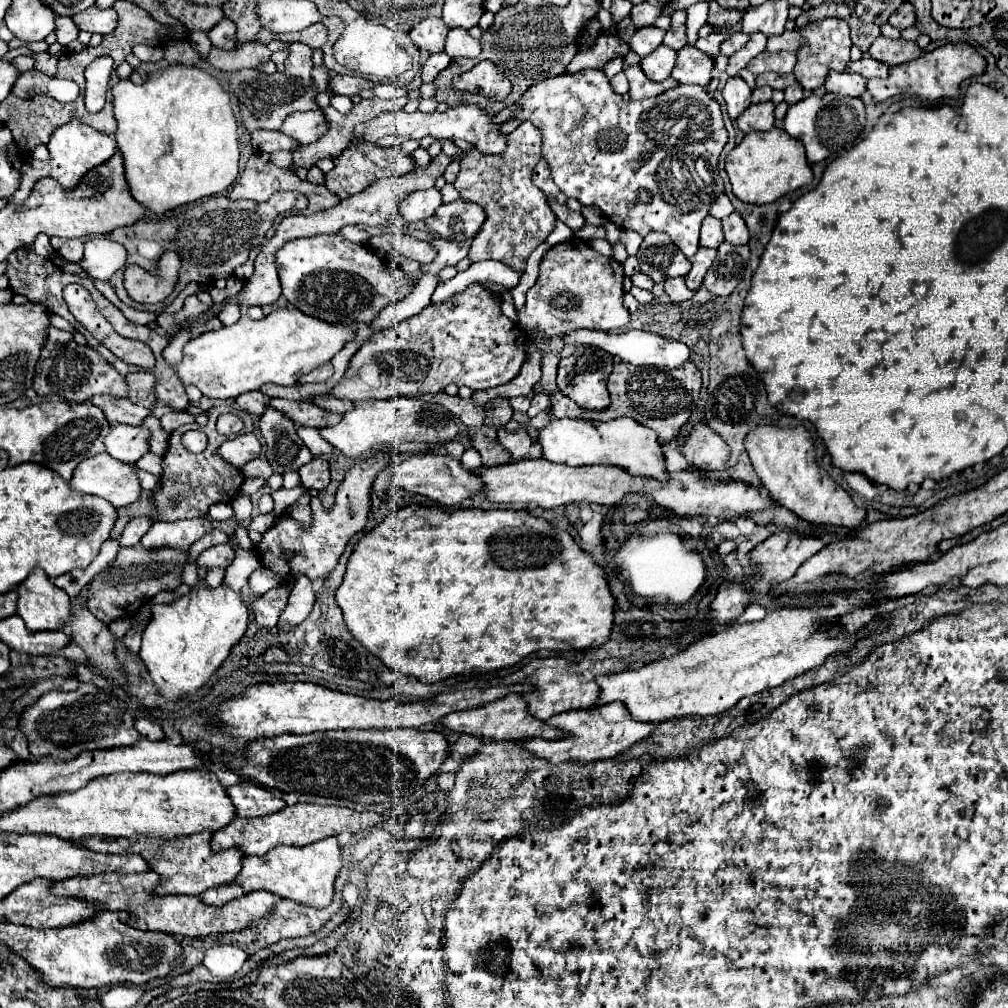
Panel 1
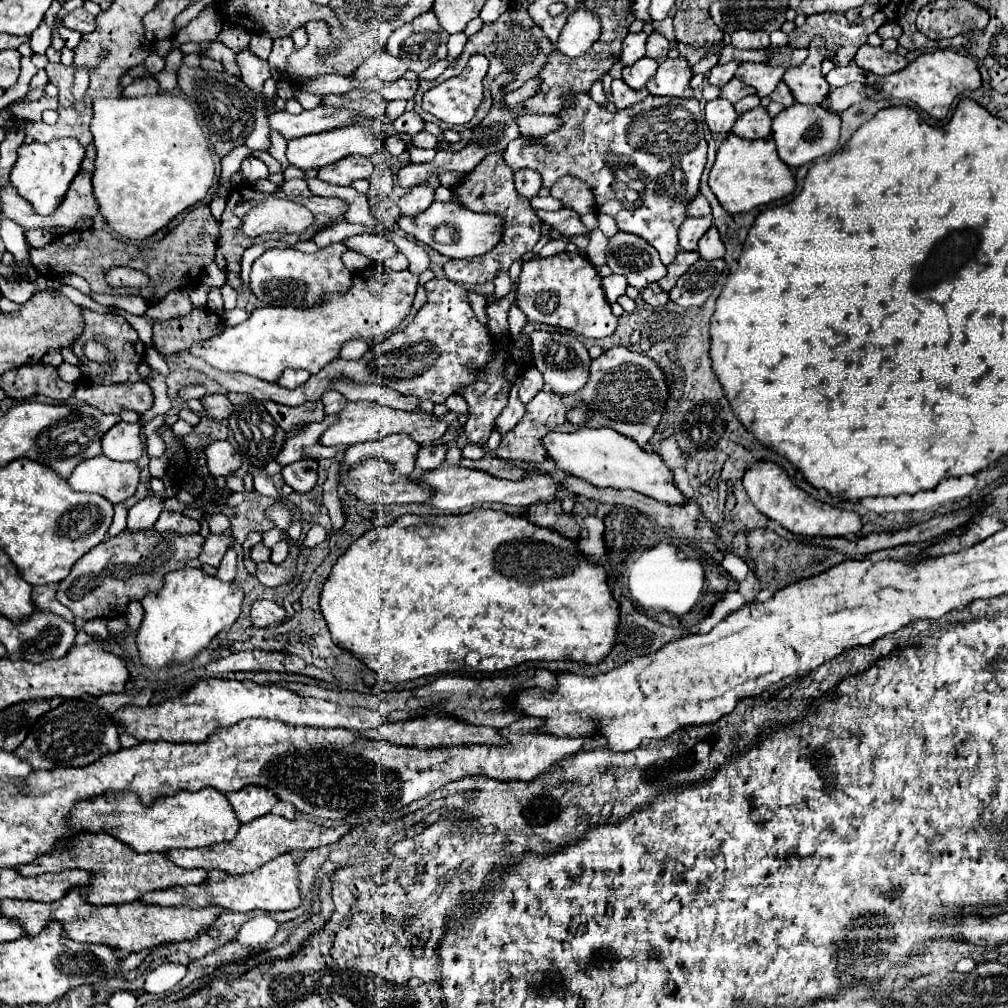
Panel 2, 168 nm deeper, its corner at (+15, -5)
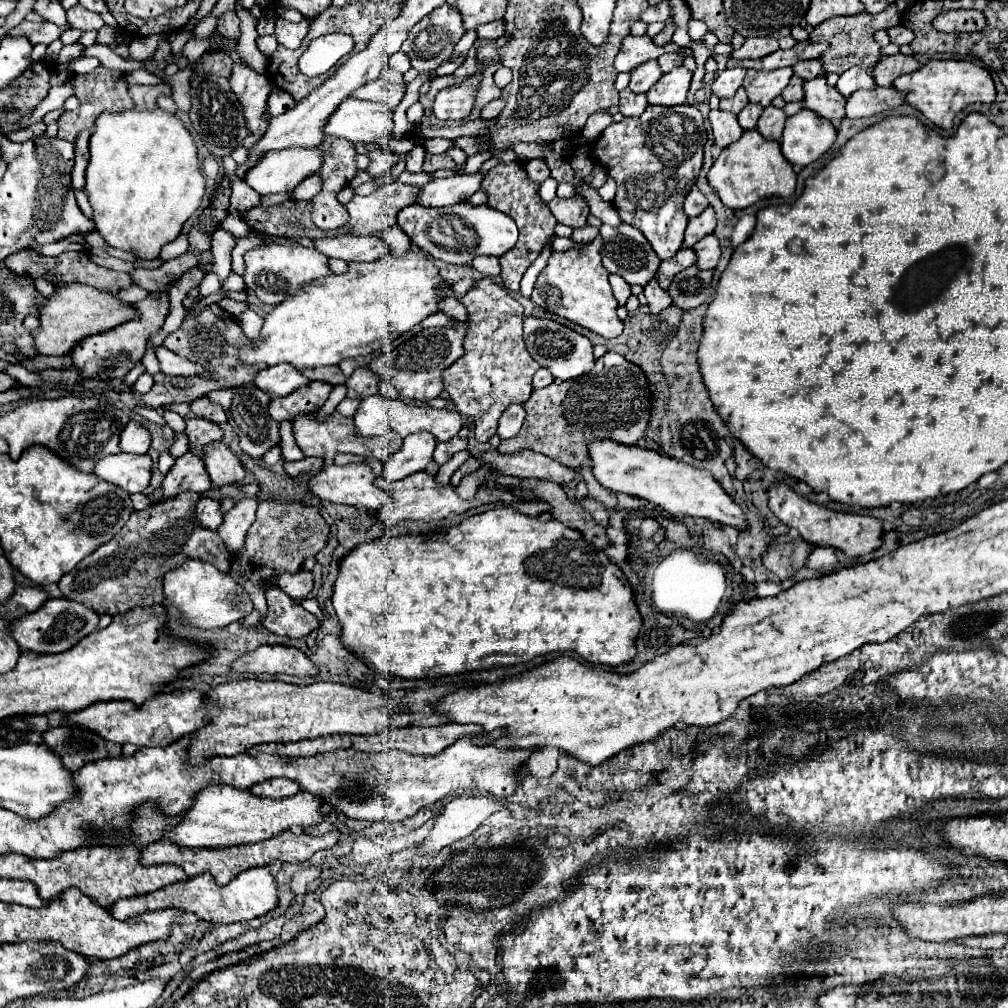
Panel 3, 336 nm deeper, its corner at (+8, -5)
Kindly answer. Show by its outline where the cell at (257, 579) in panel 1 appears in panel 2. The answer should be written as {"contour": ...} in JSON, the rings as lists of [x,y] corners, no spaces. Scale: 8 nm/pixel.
{"contour":[[[293,544],[289,548],[289,556],[285,558],[283,564],[273,564],[273,562],[259,562],[257,564],[257,580],[263,586],[275,588],[289,584],[295,578],[295,568],[297,568],[297,556],[299,556],[299,546]]]}

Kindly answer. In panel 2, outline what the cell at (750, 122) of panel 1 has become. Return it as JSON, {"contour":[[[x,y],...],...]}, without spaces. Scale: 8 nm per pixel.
{"contour":[[[763,106],[741,114],[733,126],[733,134],[741,138],[771,138],[771,116]]]}

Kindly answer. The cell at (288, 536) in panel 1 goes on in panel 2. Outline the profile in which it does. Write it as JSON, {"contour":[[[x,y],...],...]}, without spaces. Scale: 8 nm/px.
{"contour":[[[393,434],[383,440],[349,446],[349,450],[345,452],[343,466],[353,466],[369,458],[379,458],[379,460],[385,460],[395,474],[411,476],[419,448],[421,446],[413,442],[407,434]]]}

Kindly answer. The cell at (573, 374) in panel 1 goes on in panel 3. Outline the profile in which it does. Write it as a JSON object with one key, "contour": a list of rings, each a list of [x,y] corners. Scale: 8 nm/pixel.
{"contour":[[[524,318],[524,338],[526,338],[526,346],[528,346],[528,352],[532,354],[532,358],[542,368],[548,368],[552,372],[552,376],[560,382],[580,378],[582,374],[588,374],[594,368],[592,342],[586,336],[574,332],[572,328],[558,324],[556,320]]]}

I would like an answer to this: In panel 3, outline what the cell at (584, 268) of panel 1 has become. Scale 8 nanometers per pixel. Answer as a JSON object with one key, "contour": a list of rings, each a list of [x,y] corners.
{"contour":[[[596,238],[592,244],[582,248],[572,248],[568,252],[552,252],[546,268],[540,272],[532,302],[542,310],[566,318],[582,328],[588,328],[604,338],[616,338],[622,334],[622,320],[616,316],[618,302],[612,296],[612,288],[608,282],[608,270],[600,260],[600,240]]]}

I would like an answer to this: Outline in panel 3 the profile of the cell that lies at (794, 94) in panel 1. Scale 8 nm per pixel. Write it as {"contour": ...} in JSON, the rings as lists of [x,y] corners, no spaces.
{"contour":[[[794,76],[794,78],[790,80],[790,84],[784,88],[782,98],[784,98],[786,102],[796,102],[796,100],[802,100],[802,98],[804,98],[802,84],[804,84],[804,80],[802,80],[802,78],[798,78],[798,76]]]}

